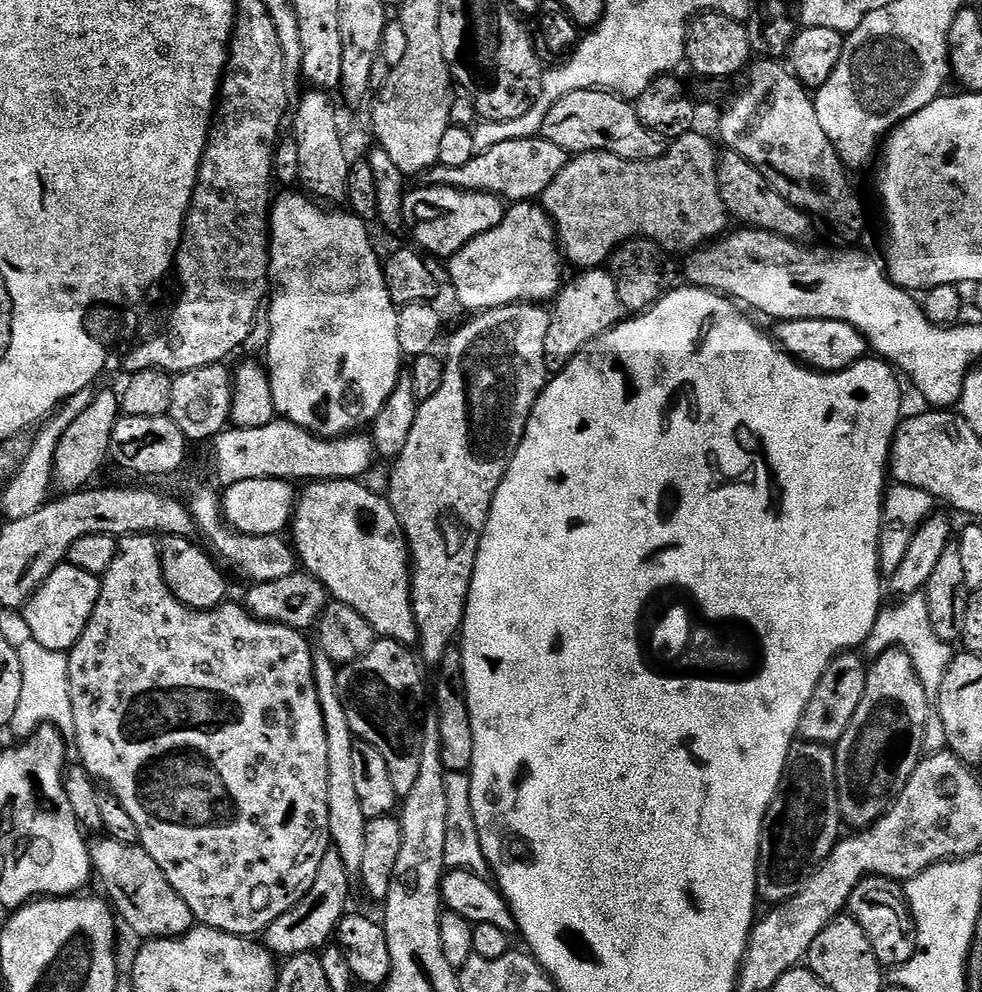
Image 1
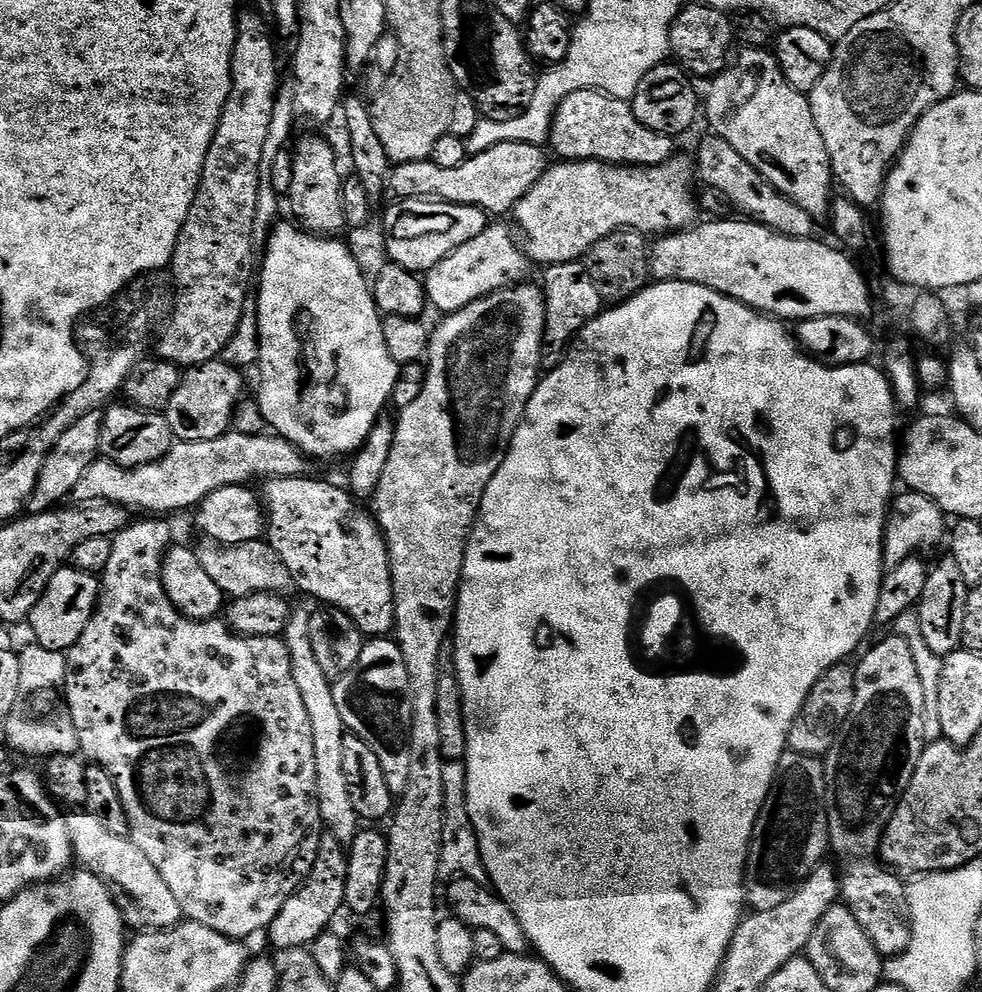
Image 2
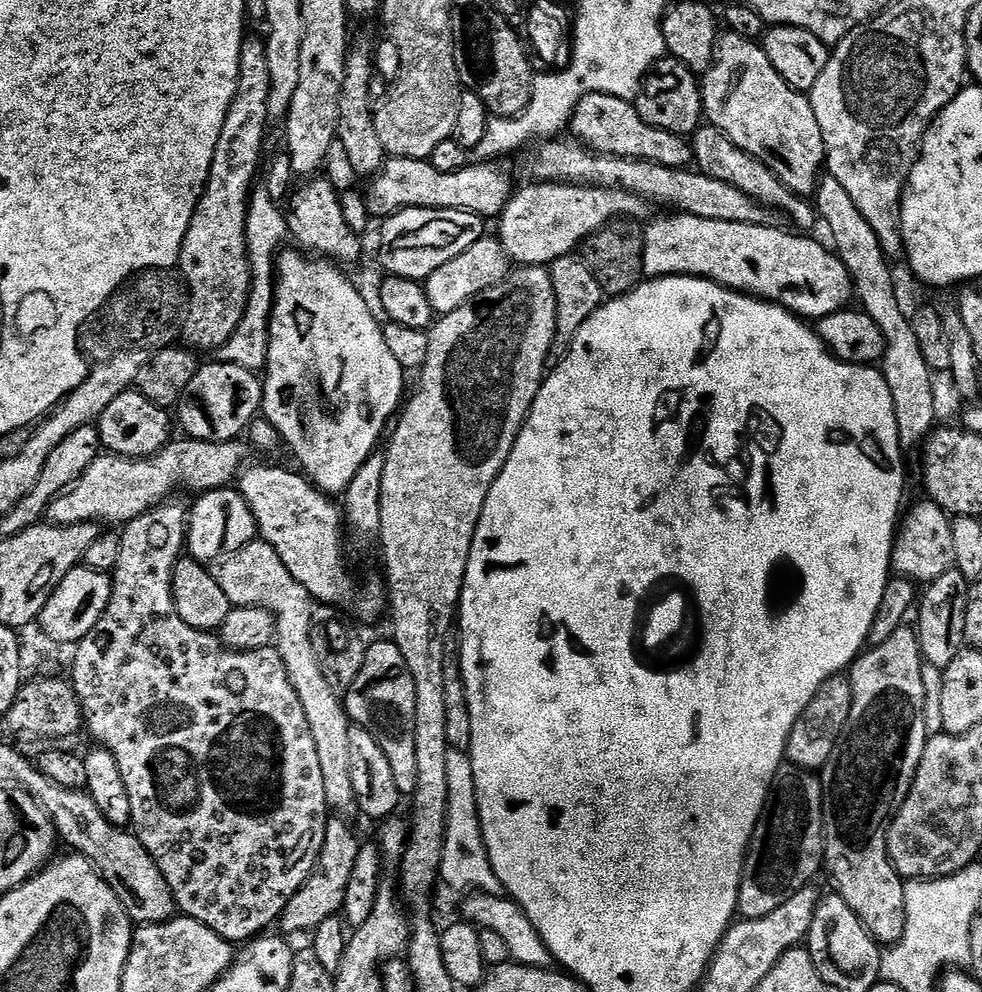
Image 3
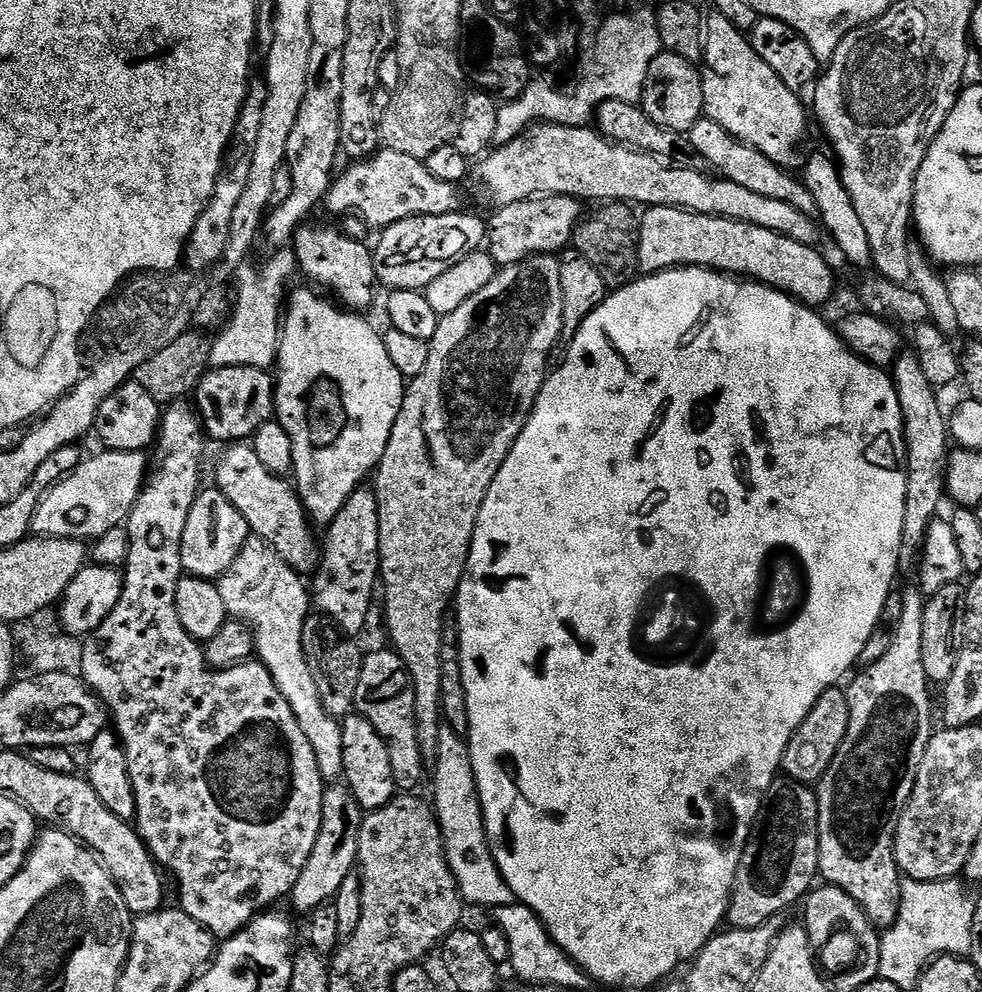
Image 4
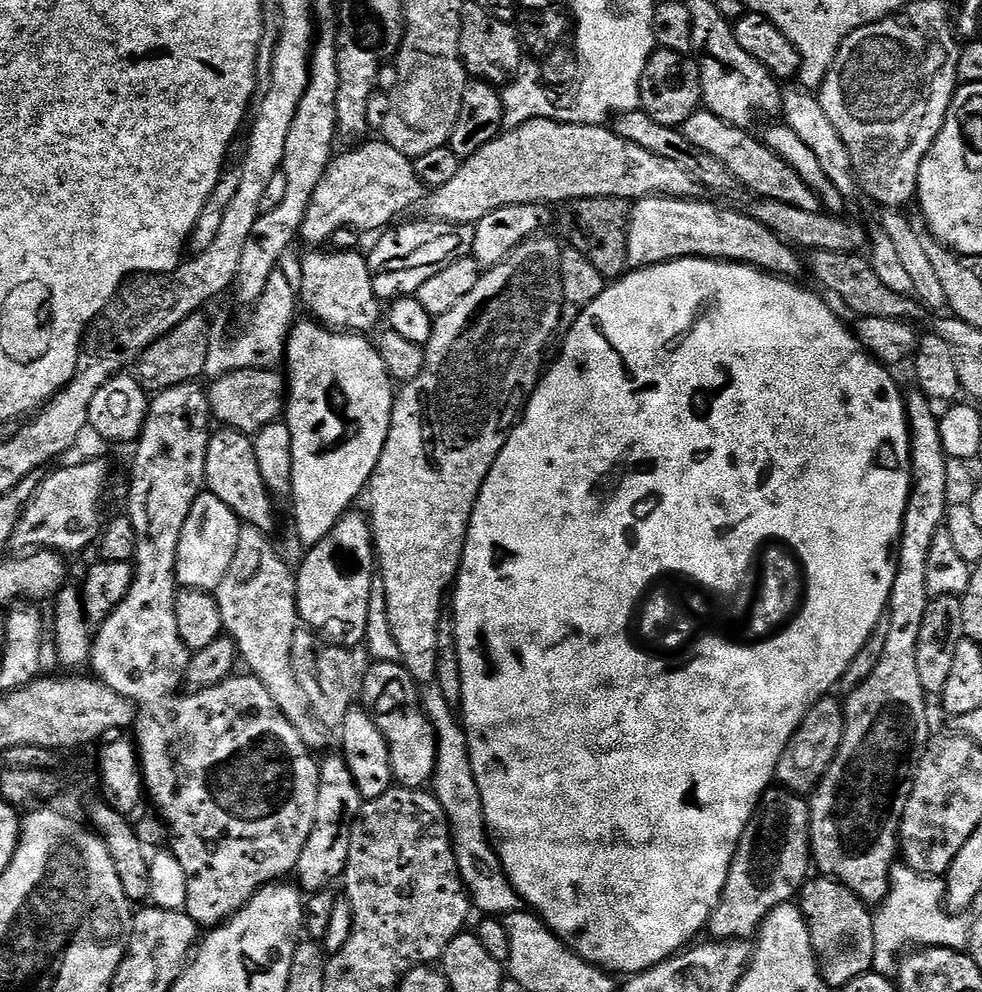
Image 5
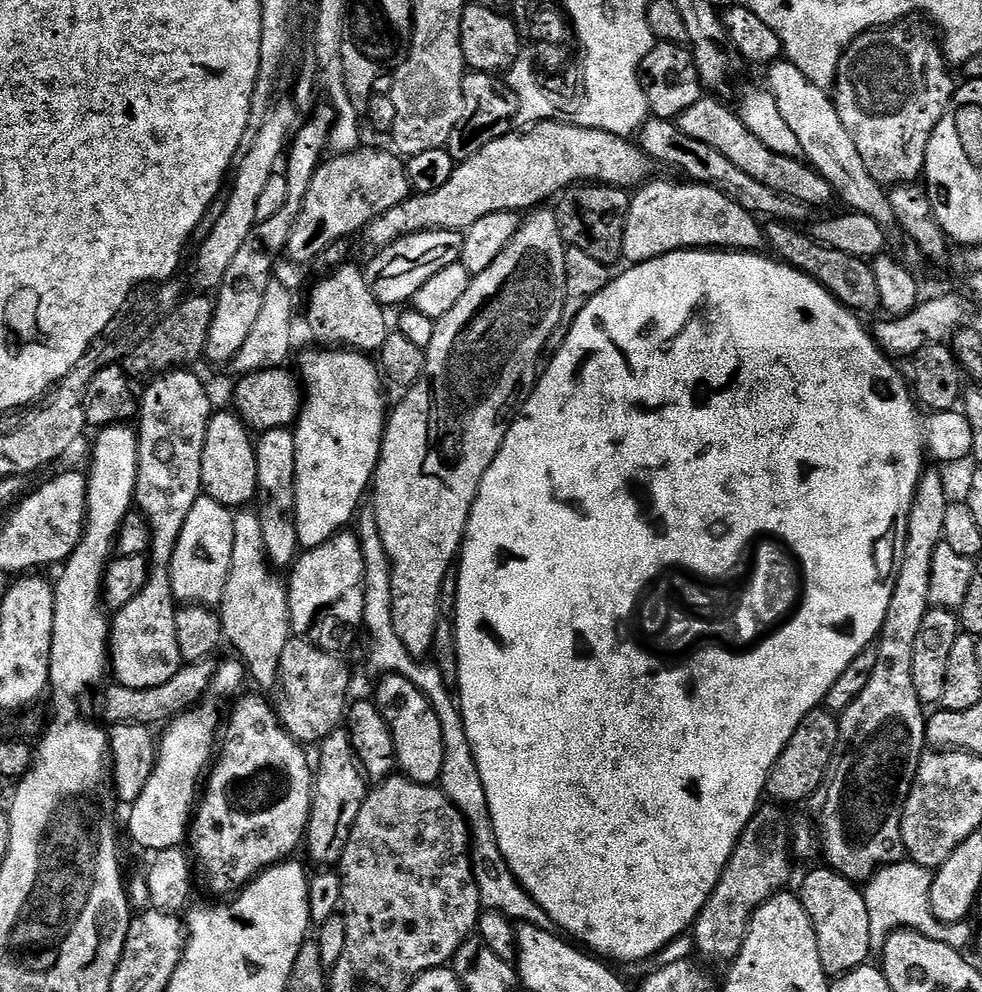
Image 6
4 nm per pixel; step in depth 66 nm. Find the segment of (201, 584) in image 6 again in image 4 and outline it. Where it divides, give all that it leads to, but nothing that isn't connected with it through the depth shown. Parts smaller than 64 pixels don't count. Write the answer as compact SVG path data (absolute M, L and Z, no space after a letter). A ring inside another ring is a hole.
M215 486L205 487L190 506L190 518L186 518L186 530L182 530L182 569L187 575L215 581L234 562L234 558L249 543L250 533L246 518L234 510L234 506Z

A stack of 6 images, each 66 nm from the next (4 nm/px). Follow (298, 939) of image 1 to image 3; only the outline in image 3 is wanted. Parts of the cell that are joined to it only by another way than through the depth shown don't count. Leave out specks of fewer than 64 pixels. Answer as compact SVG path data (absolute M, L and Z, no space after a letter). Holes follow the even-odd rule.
M344 818L329 819L312 877L296 891L294 898L290 898L290 902L284 907L284 913L280 915L278 928L281 928L281 933L311 933L326 918L337 915L343 909L346 886L350 882L350 874L354 871L354 858L358 858L361 845L361 841L356 840L355 830L348 824L351 823Z

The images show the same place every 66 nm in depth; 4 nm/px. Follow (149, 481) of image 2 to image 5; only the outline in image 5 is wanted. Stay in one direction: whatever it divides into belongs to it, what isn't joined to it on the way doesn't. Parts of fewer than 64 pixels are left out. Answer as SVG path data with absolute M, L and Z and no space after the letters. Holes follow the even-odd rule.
M84 460L69 468L49 471L36 487L34 498L22 514L22 522L12 535L11 551L27 554L37 550L46 552L80 552L87 544L95 545L102 531L100 511L108 492L108 464L104 460Z

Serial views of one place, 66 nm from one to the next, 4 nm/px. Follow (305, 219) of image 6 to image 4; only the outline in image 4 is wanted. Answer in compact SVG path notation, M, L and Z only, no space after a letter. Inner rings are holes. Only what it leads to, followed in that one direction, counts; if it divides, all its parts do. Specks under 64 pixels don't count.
M384 148L377 151L375 156L366 160L358 160L347 165L349 168L344 173L337 175L328 188L326 205L332 212L337 212L337 217L343 218L349 214L361 216L366 221L369 229L383 230L394 222L402 222L411 216L437 216L447 212L461 211L460 192L455 183L434 178L430 170L426 170L424 161L410 158L410 154L398 154L398 150Z

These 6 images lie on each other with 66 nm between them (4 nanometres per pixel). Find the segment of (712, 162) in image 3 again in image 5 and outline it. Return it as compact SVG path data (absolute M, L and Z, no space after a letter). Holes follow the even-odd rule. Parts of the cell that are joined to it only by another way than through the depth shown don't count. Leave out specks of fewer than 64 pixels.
M707 110L695 112L682 125L682 131L686 138L690 138L690 142L694 142L694 146L698 146L698 150L706 150L706 154L714 154L714 158L723 162L726 170L738 178L741 189L748 191L749 188L753 197L786 202L786 206L798 206L798 210L821 211L822 205L814 190L810 190L810 186L806 186L806 182L802 182L802 178L798 178L794 169L786 166L778 154L766 147L763 139L756 137L755 140L751 131L722 122L722 118Z

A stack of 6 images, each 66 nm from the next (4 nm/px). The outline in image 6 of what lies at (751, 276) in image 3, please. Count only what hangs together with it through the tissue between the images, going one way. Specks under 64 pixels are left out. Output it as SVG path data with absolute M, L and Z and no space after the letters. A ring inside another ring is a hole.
M649 179L643 186L635 189L628 205L622 250L624 251L623 259L628 260L629 265L644 264L648 260L662 258L671 252L685 250L743 250L759 253L765 247L766 232L763 227L759 228L756 225L759 224L757 217L742 210L738 202L730 202L730 198L726 198L726 194L722 194L717 188L695 182L674 184L670 180L656 179Z

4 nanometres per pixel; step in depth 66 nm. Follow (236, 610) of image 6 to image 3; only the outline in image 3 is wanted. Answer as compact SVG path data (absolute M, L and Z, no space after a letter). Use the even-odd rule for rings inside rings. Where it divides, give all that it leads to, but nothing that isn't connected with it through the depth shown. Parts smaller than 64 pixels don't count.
M249 546L230 552L223 560L215 565L214 575L218 586L222 586L222 594L226 594L228 601L237 608L242 606L258 606L270 610L276 618L276 634L274 647L280 653L282 662L288 671L288 678L298 694L298 702L306 712L306 722L310 722L310 734L314 734L314 747L318 750L318 763L322 769L322 786L326 786L326 802L329 809L337 817L352 818L357 815L358 809L354 798L354 785L350 783L350 721L348 713L344 711L341 697L332 684L324 677L318 666L318 658L314 658L314 646L310 642L310 622L314 601L312 595L286 570L282 558L273 548L267 546Z

